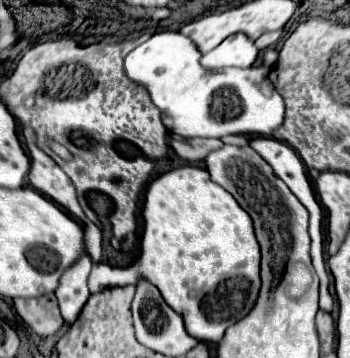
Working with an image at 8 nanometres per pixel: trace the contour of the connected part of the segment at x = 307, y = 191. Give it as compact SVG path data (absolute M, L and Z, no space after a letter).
M253 137L251 141L249 141L249 145L273 167L273 171L275 171L275 175L279 175L285 183L287 183L287 187L297 195L297 199L307 207L307 211L309 211L309 235L311 235L311 257L313 257L313 267L315 267L315 271L317 271L317 275L319 275L319 279L321 279L321 285L319 285L319 293L321 293L321 297L319 297L319 307L321 309L325 309L325 311L331 311L331 307L333 307L333 299L331 299L331 293L329 293L329 271L327 271L327 265L325 265L325 253L323 253L323 233L321 233L321 219L323 219L323 207L319 205L319 201L315 199L315 193L313 193L313 187L311 187L311 181L309 181L309 177L307 177L307 169L305 169L305 165L303 165L303 161L299 159L299 155L295 153L295 149L293 147L289 147L287 143L283 143L283 141L277 141L277 139L273 139L273 137Z

